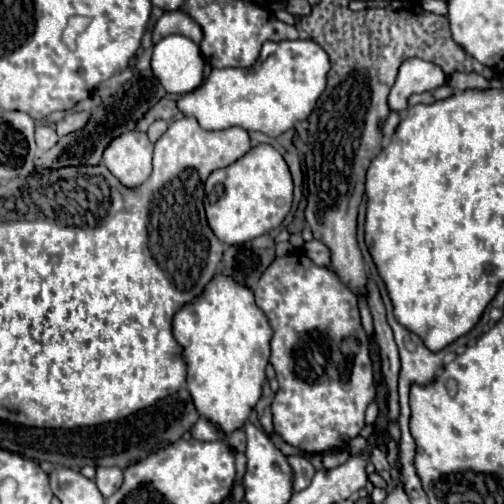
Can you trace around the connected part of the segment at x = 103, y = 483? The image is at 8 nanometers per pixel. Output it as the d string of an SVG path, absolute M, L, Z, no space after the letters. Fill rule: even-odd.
M112 466L112 468L96 468L96 470L98 472L96 472L96 480L94 482L96 482L100 494L104 498L116 494L120 484L122 484L122 470L116 468L116 466Z

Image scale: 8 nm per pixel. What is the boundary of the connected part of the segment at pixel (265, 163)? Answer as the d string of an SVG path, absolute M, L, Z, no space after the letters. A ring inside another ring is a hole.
M268 144L254 146L234 164L214 170L204 184L206 218L224 244L242 244L280 226L292 206L292 176L280 152Z

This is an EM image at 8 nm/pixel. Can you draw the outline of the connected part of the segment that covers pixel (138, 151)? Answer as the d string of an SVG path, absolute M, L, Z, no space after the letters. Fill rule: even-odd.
M126 132L110 142L104 164L126 188L138 188L152 174L152 148L146 134Z

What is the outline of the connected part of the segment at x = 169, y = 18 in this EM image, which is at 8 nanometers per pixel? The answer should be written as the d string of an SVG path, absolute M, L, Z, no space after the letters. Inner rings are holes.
M182 10L164 12L164 16L156 22L152 40L160 42L162 38L166 38L170 34L182 34L182 36L198 42L198 44L202 40L202 28L186 12L182 12Z

